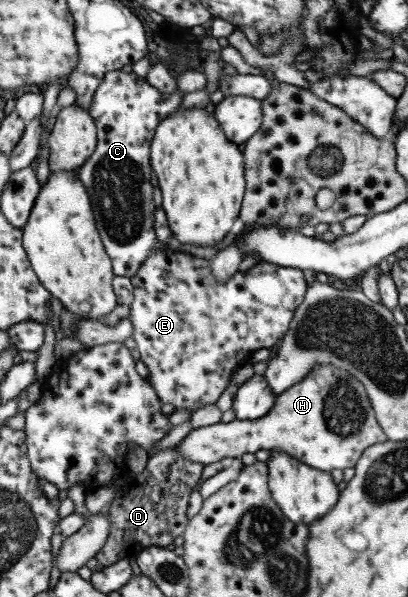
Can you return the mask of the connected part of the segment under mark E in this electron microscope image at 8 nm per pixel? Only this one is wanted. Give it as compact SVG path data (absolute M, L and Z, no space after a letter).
M159 242L158 245L160 245L160 248L157 248L152 254L149 254L148 258L140 265L136 273L128 277L132 284L132 300L128 305L128 319L132 325L131 339L135 343L135 349L139 351L141 363L144 363L147 367L148 376L145 380L154 389L160 403L163 405L169 403L169 405L173 405L175 410L192 409L194 412L199 407L207 405L207 403L215 403L217 397L223 393L223 390L228 385L232 374L238 367L241 367L241 364L248 362L248 357L253 351L256 349L270 349L270 347L273 347L277 343L277 339L283 337L293 318L295 308L303 301L307 283L303 278L301 269L281 267L273 264L267 265L264 261L257 262L244 272L235 272L230 278L227 278L227 281L216 282L213 280L210 270L210 260L193 256L188 252L182 252L182 250L173 251L173 245L164 244L163 242Z

